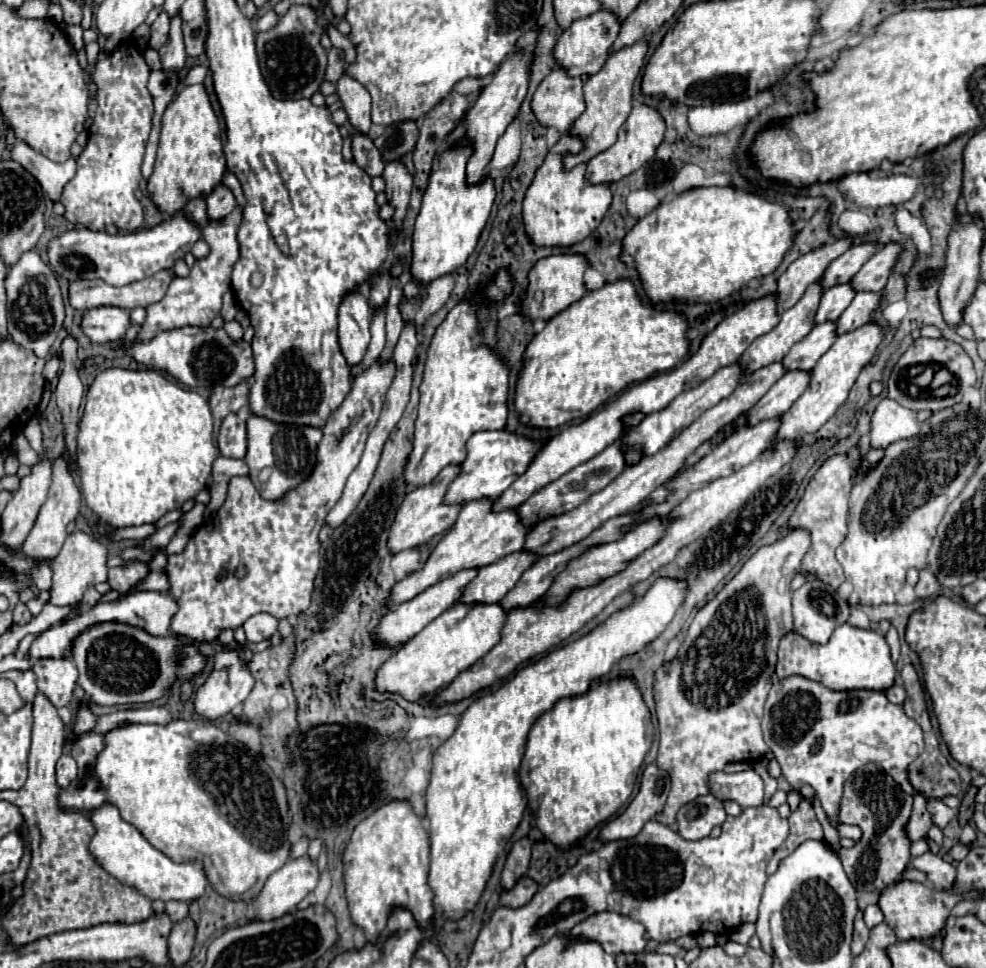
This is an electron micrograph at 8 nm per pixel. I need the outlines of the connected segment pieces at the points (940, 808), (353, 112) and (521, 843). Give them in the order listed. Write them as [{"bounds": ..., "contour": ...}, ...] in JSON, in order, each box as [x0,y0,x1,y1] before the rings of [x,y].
[{"bounds":[928,801,954,829],"contour":[[[928,801],[928,811],[932,813],[932,819],[940,829],[944,829],[954,817],[954,811],[946,807],[942,801]]]},{"bounds":[336,73,372,133],"contour":[[[346,73],[338,79],[336,87],[338,87],[338,97],[348,113],[350,123],[360,133],[368,133],[372,121],[370,121],[370,93],[366,91],[366,87]]]},{"bounds":[502,837,532,889],"contour":[[[522,837],[512,845],[512,849],[506,857],[504,869],[502,869],[502,887],[504,889],[510,889],[528,871],[530,847],[532,847],[532,843],[528,837]]]}]

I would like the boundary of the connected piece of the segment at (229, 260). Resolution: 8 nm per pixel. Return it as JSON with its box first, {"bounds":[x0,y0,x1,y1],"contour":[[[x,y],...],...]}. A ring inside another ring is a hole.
{"bounds":[138,207,242,339],"contour":[[[236,207],[224,221],[202,227],[202,237],[210,245],[210,255],[204,259],[198,259],[192,265],[190,275],[186,279],[174,277],[168,287],[168,293],[164,295],[164,299],[160,303],[152,303],[146,307],[148,317],[146,317],[146,323],[142,325],[142,333],[138,335],[138,339],[152,339],[160,331],[178,329],[184,325],[208,327],[210,321],[216,315],[220,315],[222,295],[230,289],[230,273],[238,259],[236,231],[240,227],[240,221],[242,221],[242,209]]]}

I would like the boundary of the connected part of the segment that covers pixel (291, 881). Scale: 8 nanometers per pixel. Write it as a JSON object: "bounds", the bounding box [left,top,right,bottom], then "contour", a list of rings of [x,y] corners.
{"bounds":[252,855,320,921],"contour":[[[308,855],[288,859],[276,873],[272,873],[262,893],[252,901],[256,917],[262,921],[276,919],[292,913],[296,905],[316,889],[320,871],[314,859]]]}

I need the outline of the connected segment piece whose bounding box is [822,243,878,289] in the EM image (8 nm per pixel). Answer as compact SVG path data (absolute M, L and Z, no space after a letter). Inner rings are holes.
M860 243L860 245L852 245L844 255L840 255L838 259L834 259L830 263L830 267L826 269L826 273L822 275L822 287L834 287L838 283L848 283L858 271L860 267L878 251L878 243Z

